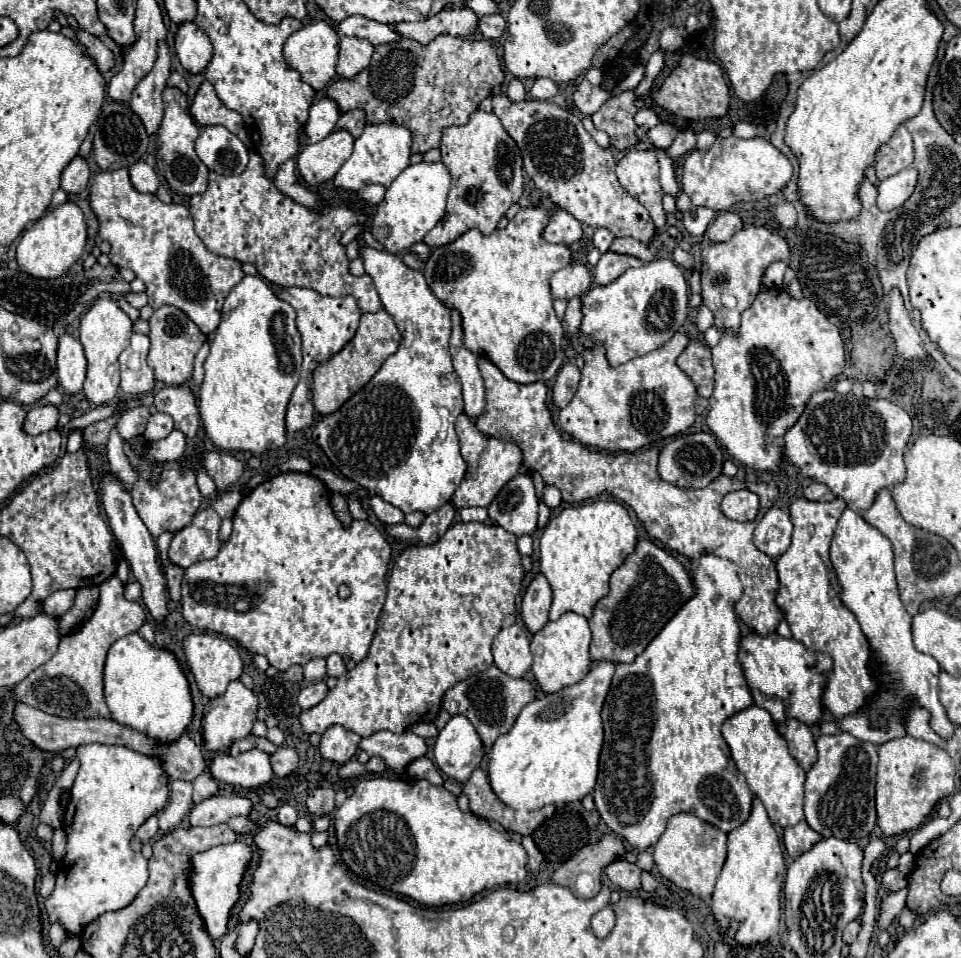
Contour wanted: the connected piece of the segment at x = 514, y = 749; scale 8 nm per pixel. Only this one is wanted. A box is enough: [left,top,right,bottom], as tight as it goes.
[487,660,615,810]

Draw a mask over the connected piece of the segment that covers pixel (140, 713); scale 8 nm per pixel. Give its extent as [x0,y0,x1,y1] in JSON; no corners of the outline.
[105,632,193,742]

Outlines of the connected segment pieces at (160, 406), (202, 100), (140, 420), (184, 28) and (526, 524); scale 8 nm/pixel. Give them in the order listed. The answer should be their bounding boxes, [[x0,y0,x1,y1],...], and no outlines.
[[155,384,201,438],[189,82,251,146],[117,406,149,438],[175,22,213,74],[487,474,537,536]]

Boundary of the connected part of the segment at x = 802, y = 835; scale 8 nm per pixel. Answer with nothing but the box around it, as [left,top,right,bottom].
[783,820,821,858]

